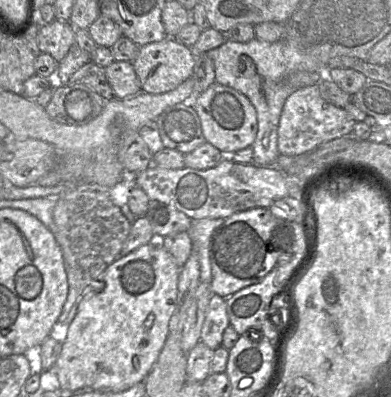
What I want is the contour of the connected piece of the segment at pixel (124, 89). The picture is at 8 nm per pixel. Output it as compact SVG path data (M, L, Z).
M114 61L105 68L105 72L115 98L128 98L142 90L140 80L131 62Z

